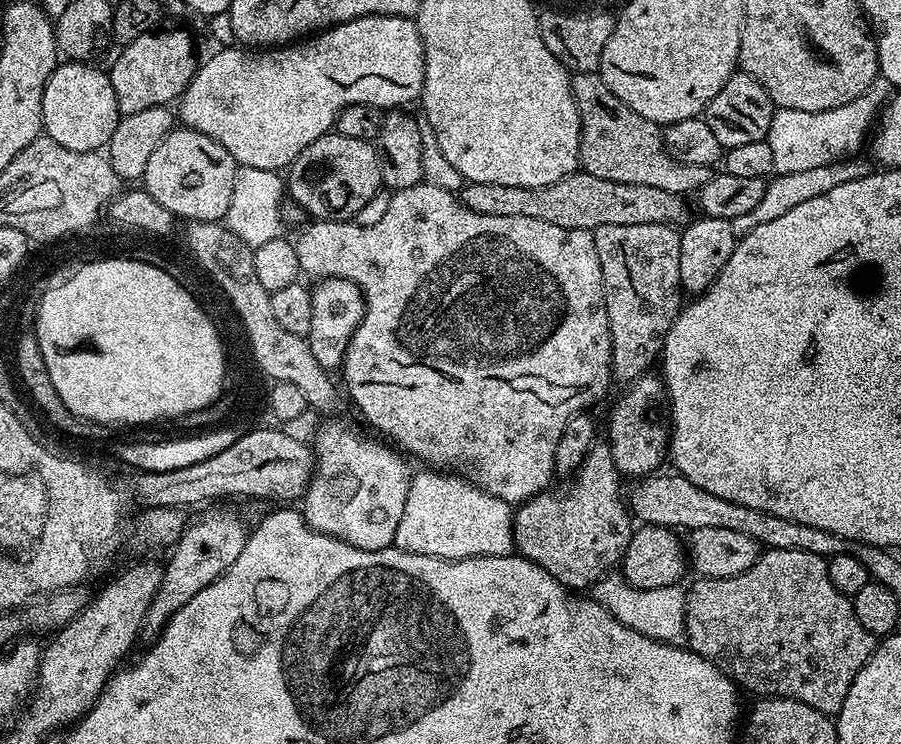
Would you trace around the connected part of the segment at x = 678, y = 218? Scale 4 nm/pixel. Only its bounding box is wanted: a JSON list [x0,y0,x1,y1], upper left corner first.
[458,170,689,228]

